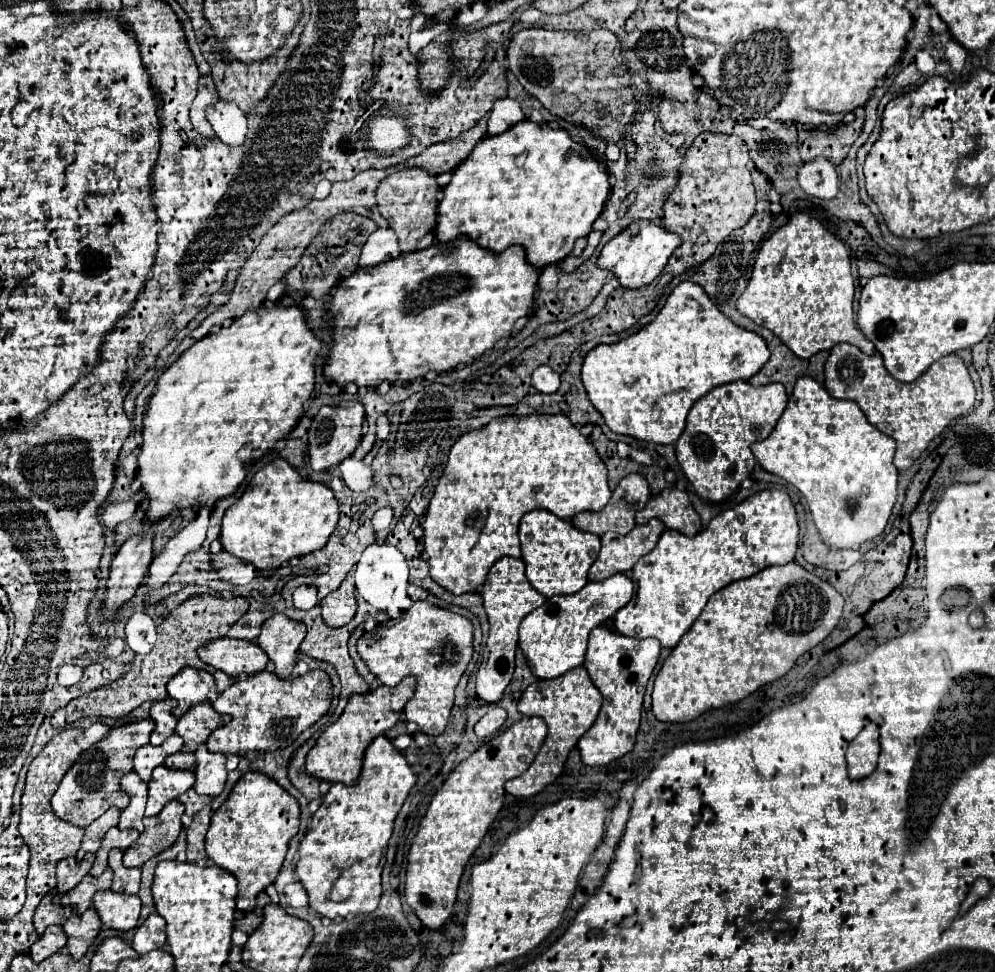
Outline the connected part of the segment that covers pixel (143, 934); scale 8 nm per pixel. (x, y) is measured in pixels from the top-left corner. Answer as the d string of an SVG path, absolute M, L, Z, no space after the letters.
M150 914L146 922L136 930L136 936L132 940L132 948L140 954L148 954L152 950L160 950L166 944L166 930L164 930L164 918L160 914Z

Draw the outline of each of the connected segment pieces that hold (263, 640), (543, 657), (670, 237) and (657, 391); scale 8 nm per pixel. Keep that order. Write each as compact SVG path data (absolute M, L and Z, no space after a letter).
M274 614L270 620L262 624L262 632L258 636L258 646L268 654L268 658L276 666L276 674L280 678L290 678L296 666L296 654L300 642L306 636L306 626L302 622L294 622L284 614Z
M616 574L602 582L588 582L580 592L572 596L552 596L540 608L530 612L520 624L518 644L526 656L532 674L542 680L550 680L576 666L582 666L590 630L612 618L620 608L624 608L630 602L632 594L634 582L624 574Z
M648 220L632 222L628 230L622 230L618 236L614 236L610 242L604 244L598 256L598 266L612 272L620 280L620 286L636 290L636 288L648 286L664 270L668 258L680 244L682 244L682 238L678 234L664 230L654 222L648 222Z
M680 282L646 328L586 354L582 382L612 432L654 444L674 444L696 400L732 380L750 380L768 358L766 342L758 334L728 320L700 286Z

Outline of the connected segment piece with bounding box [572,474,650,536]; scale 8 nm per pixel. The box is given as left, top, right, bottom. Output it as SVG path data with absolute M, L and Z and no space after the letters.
M628 474L626 478L622 478L618 482L618 486L614 488L608 504L604 506L604 510L600 512L580 512L572 518L572 524L578 528L578 530L584 530L584 532L592 532L592 534L606 534L606 532L616 532L616 534L628 534L636 522L634 522L634 514L638 510L642 510L650 500L650 488L648 488L648 482L644 476L640 474Z

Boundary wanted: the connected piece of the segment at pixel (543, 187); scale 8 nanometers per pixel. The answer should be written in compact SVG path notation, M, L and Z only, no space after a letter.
M522 120L498 136L480 140L472 154L452 172L450 184L442 190L434 234L440 244L466 236L492 252L504 252L508 246L520 244L528 254L528 262L534 268L544 268L570 256L576 240L590 234L594 220L604 210L608 192L608 174L582 144L570 140L566 130L552 130L550 126Z

